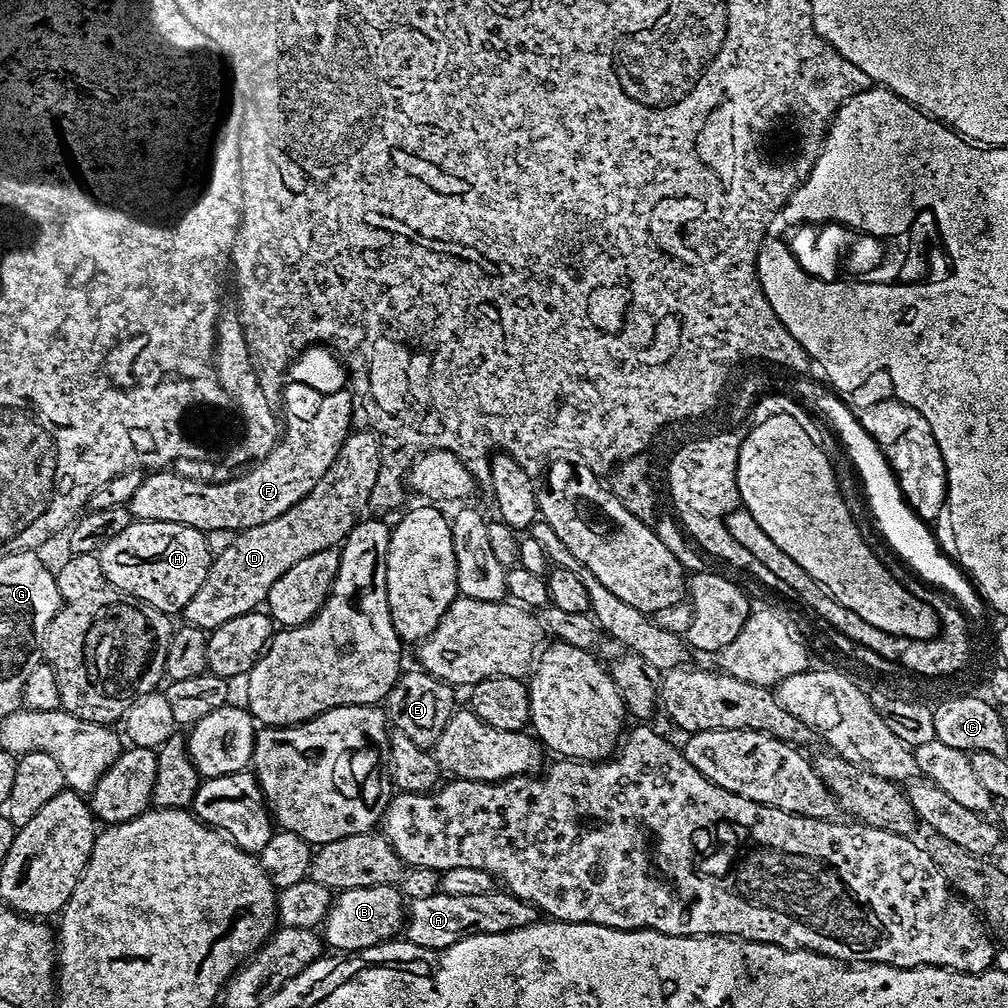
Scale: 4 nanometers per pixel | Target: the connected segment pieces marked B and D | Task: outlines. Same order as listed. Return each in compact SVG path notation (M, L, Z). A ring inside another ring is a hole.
M391 884L343 889L333 899L331 908L322 923L322 939L329 949L337 948L340 954L361 952L375 944L393 939L406 920L406 900L399 887Z
M372 430L353 431L338 450L338 458L318 478L314 490L306 494L286 514L262 522L262 526L245 528L233 535L226 550L215 553L208 567L206 582L185 606L183 619L189 625L203 630L222 626L230 618L243 612L257 611L267 601L270 590L294 562L302 562L310 554L318 554L327 548L336 548L350 529L365 515L368 499L373 499L376 479L382 467L380 444ZM377 440L377 441L376 441ZM364 512L364 513L363 513Z

